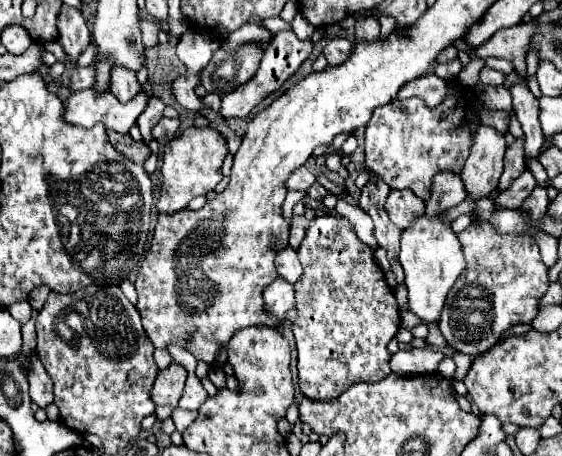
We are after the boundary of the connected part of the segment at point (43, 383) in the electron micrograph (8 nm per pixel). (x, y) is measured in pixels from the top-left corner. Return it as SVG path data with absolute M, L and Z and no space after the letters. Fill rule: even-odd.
M31 354L31 372L29 372L29 384L31 384L31 400L39 408L47 408L53 402L53 382L49 374L45 372L39 356Z

